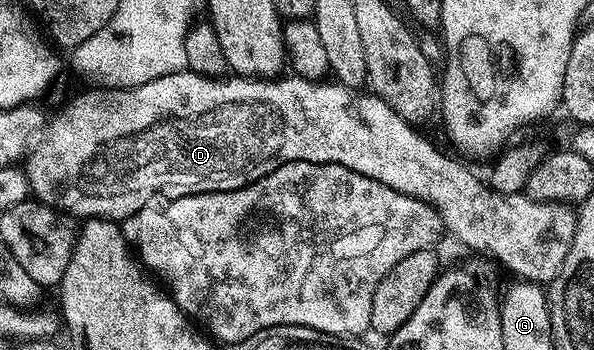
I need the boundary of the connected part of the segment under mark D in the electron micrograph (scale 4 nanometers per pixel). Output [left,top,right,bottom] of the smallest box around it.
[25,71,576,283]

